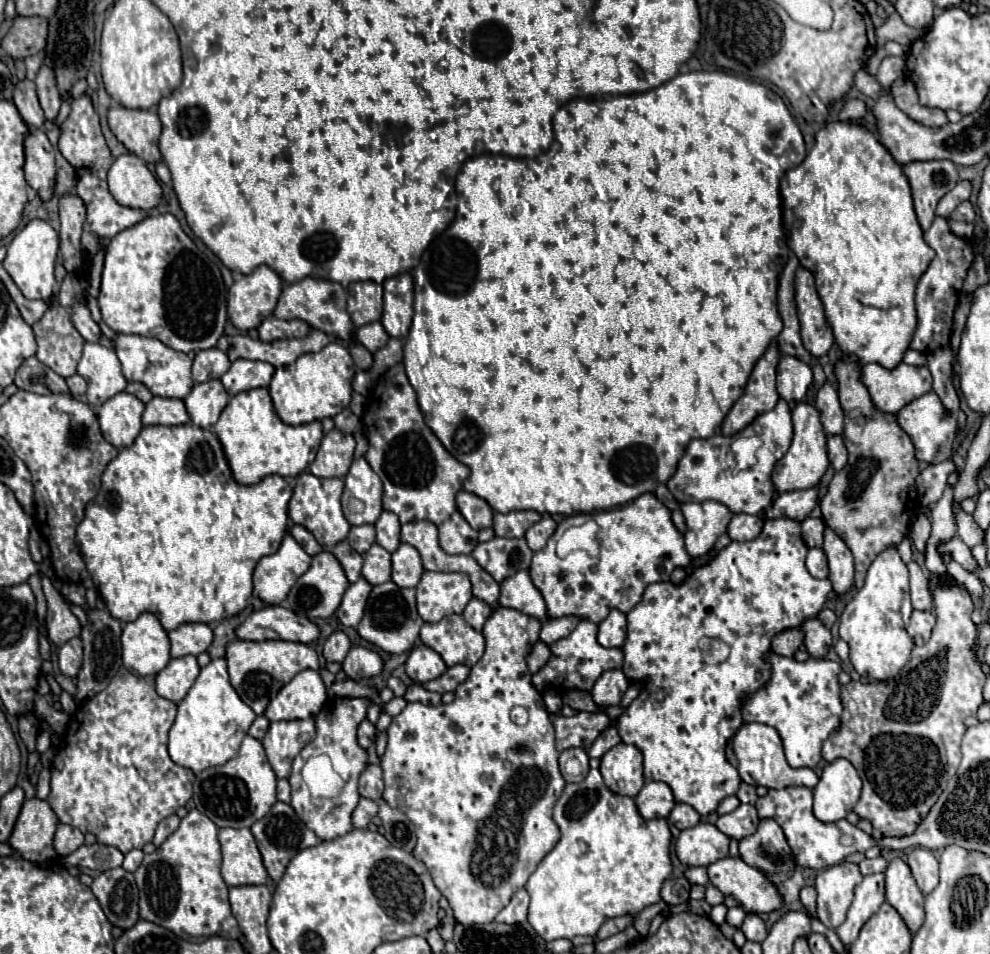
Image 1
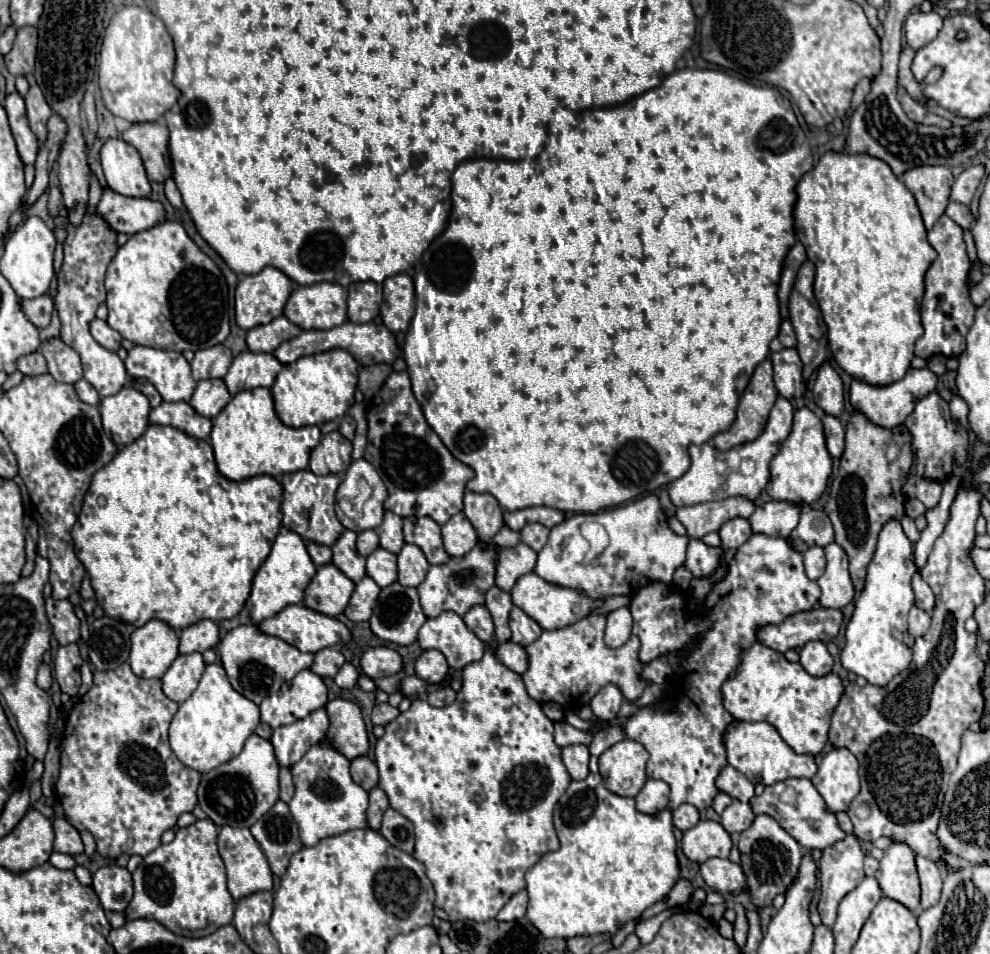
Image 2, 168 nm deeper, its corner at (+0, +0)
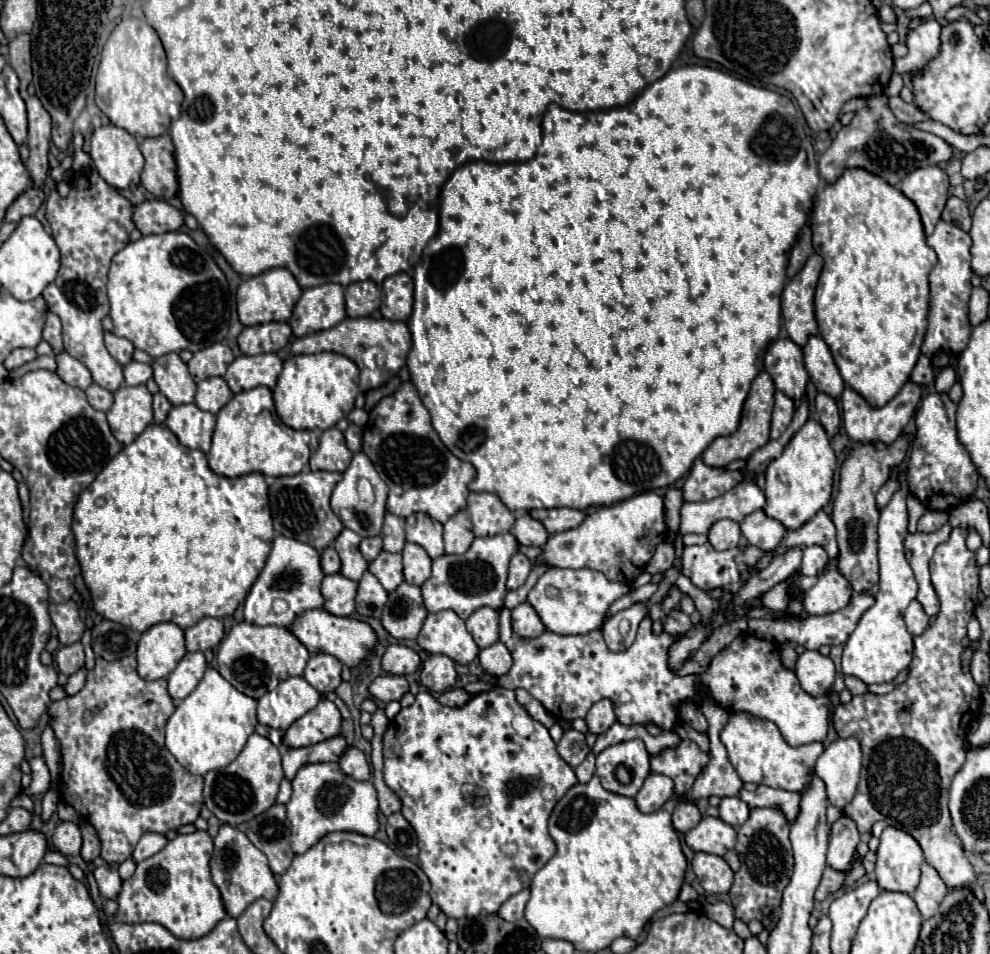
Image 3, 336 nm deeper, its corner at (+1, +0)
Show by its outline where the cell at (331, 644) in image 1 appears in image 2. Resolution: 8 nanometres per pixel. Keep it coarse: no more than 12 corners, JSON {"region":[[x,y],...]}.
{"region":[[336,648],[316,652],[310,670],[320,678],[334,678],[344,656]]}

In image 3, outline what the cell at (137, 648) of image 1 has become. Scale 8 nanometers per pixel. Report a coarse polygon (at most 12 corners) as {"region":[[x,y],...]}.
{"region":[[173,622],[145,630],[137,672],[167,678],[185,656],[183,630]]}

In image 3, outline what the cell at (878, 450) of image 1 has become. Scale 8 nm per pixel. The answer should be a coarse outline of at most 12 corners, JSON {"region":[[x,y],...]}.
{"region":[[855,444],[831,518],[839,572],[855,592],[879,580],[875,494],[909,448]]}

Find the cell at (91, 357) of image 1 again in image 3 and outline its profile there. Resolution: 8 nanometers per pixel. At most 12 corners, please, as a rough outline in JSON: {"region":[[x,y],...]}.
{"region":[[95,168],[53,190],[61,252],[43,290],[65,352],[109,392],[123,368],[103,346],[111,258],[131,202]]}

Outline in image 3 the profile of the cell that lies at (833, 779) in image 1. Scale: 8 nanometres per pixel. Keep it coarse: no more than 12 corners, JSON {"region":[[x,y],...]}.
{"region":[[857,738],[831,742],[815,764],[827,800],[853,800],[859,784]]}

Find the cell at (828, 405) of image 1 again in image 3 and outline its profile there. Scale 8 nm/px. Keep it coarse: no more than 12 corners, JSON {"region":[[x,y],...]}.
{"region":[[811,336],[805,368],[817,392],[839,398],[843,378],[831,350]]}

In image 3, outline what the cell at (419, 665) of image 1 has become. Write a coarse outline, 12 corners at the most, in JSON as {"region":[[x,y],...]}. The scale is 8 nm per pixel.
{"region":[[431,654],[421,664],[421,684],[435,694],[455,684],[455,662]]}

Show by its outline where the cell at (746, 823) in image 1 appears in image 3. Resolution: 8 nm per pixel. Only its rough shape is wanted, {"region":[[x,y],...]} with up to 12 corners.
{"region":[[723,798],[719,818],[739,828],[749,818],[741,798]]}

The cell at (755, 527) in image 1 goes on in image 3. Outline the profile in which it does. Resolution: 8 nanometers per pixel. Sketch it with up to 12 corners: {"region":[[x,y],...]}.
{"region":[[719,520],[709,530],[715,550],[737,548],[741,526]]}

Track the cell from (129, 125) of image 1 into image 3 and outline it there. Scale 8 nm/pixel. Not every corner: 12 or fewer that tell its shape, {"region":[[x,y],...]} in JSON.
{"region":[[169,134],[141,138],[141,184],[157,198],[177,194]]}

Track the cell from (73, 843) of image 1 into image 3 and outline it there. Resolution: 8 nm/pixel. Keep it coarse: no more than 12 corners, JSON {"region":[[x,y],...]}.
{"region":[[61,822],[51,838],[53,846],[75,856],[81,850],[81,830]]}

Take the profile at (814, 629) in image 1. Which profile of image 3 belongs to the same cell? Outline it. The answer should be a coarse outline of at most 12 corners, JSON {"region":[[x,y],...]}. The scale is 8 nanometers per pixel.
{"region":[[805,650],[795,674],[805,692],[821,696],[833,686],[835,664]]}

